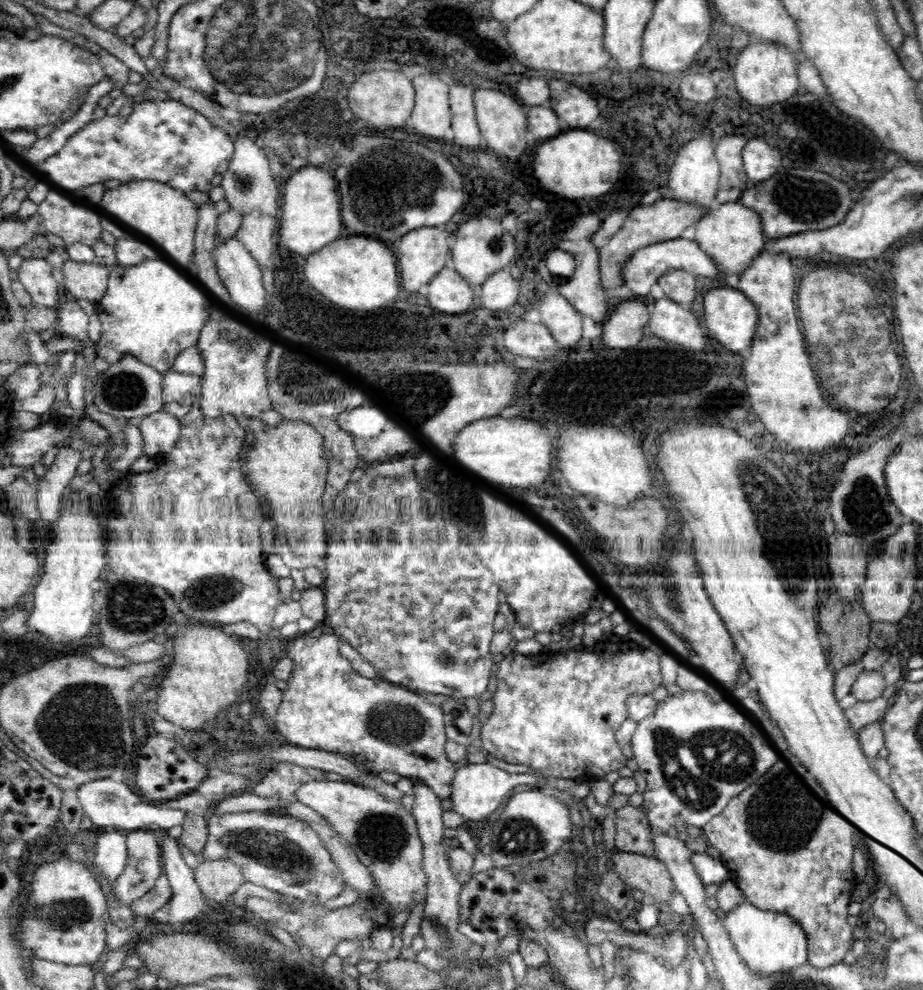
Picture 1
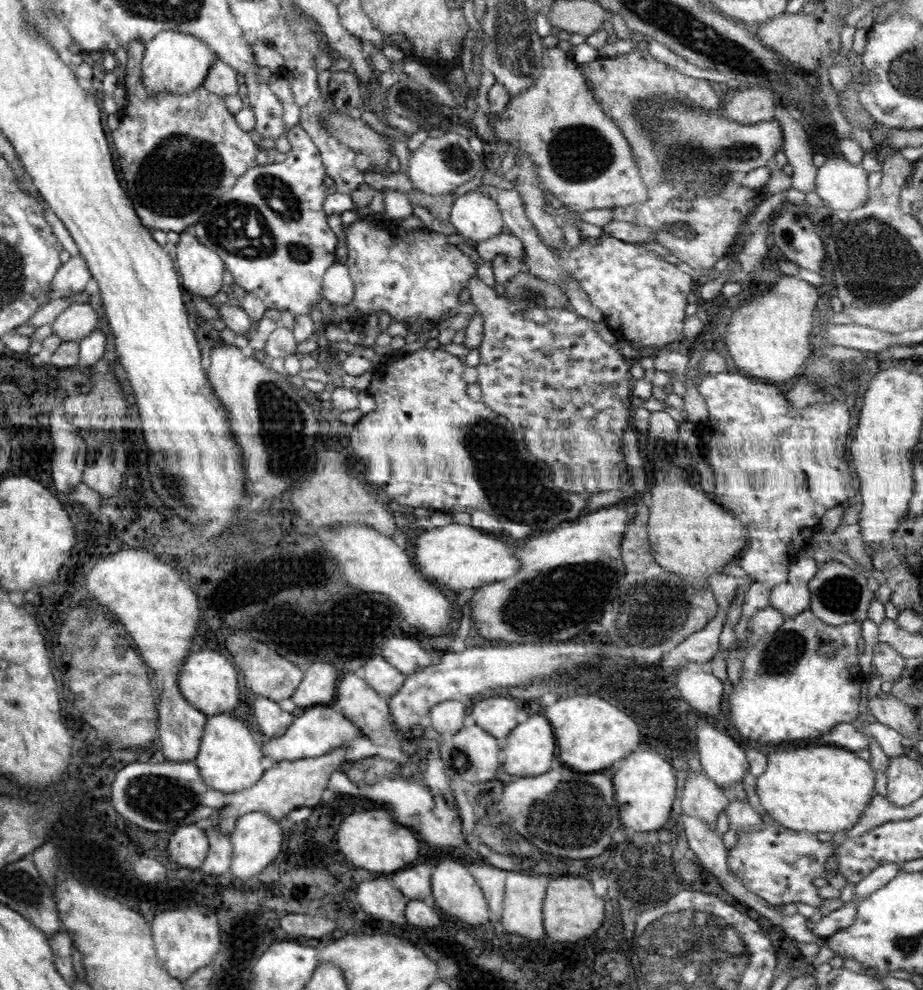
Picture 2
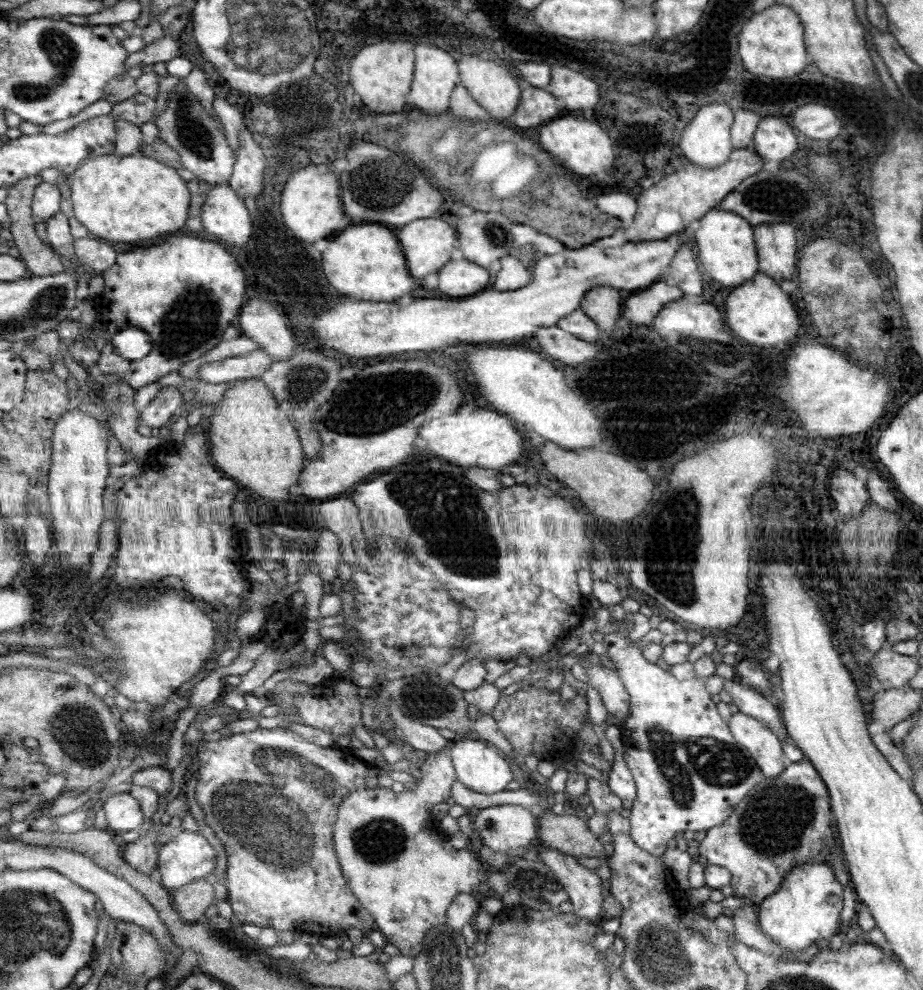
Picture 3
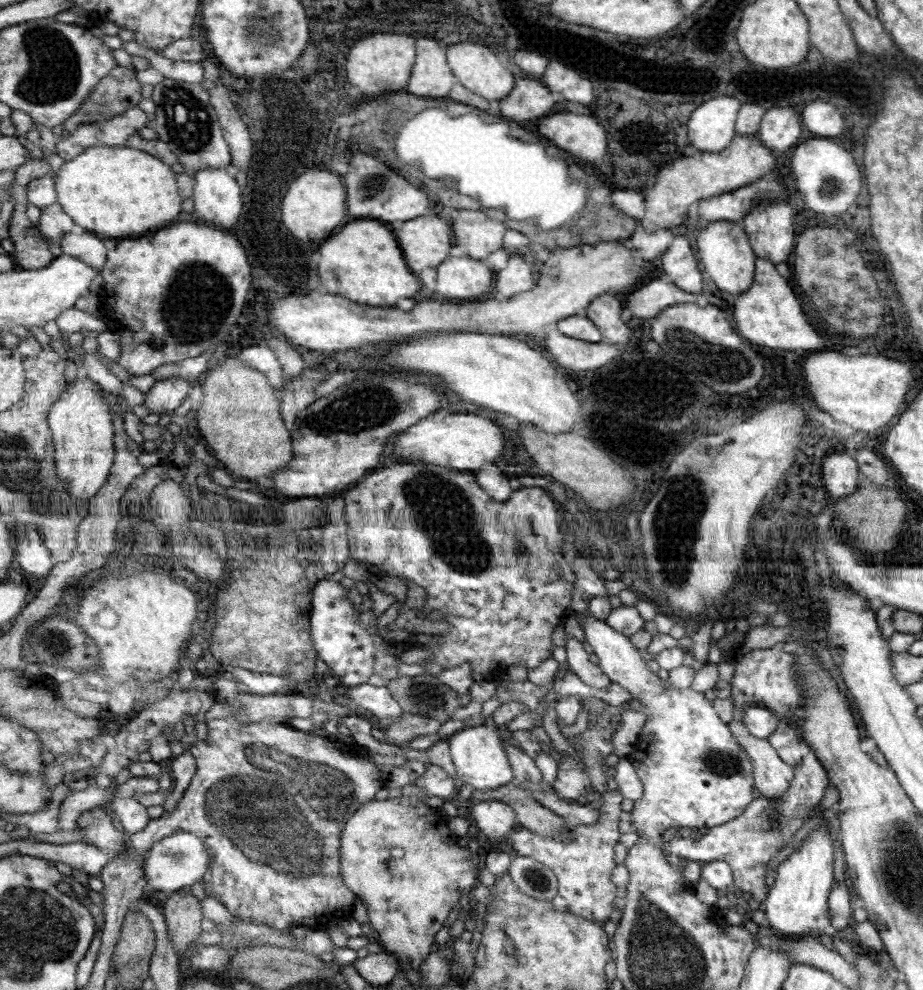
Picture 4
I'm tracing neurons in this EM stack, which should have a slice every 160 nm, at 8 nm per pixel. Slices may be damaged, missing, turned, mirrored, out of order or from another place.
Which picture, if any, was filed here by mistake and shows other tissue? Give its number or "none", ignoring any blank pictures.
none

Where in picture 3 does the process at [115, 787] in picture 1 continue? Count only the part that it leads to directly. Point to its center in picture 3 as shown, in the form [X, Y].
[124, 813]

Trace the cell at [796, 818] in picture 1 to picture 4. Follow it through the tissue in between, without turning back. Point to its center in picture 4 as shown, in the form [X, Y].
[747, 843]

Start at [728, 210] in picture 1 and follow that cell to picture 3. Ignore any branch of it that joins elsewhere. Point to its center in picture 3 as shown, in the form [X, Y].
[725, 244]

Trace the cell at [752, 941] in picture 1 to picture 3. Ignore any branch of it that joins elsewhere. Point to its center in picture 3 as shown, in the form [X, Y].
[806, 907]

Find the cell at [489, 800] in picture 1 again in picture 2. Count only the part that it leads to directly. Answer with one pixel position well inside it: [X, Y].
[474, 213]

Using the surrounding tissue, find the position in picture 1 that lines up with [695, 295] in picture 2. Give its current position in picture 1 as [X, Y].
[266, 694]

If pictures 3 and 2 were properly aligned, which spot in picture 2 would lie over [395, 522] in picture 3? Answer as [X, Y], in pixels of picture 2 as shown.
[562, 472]

